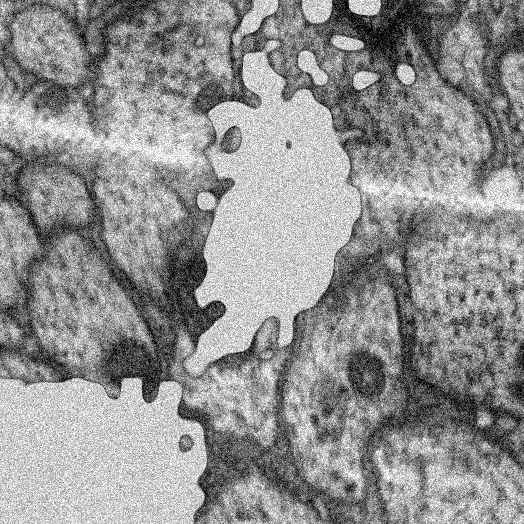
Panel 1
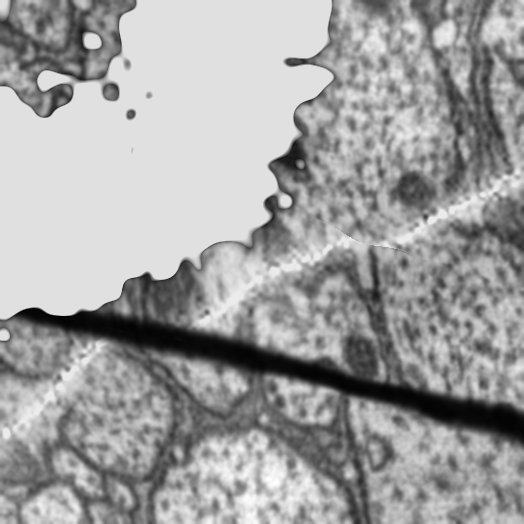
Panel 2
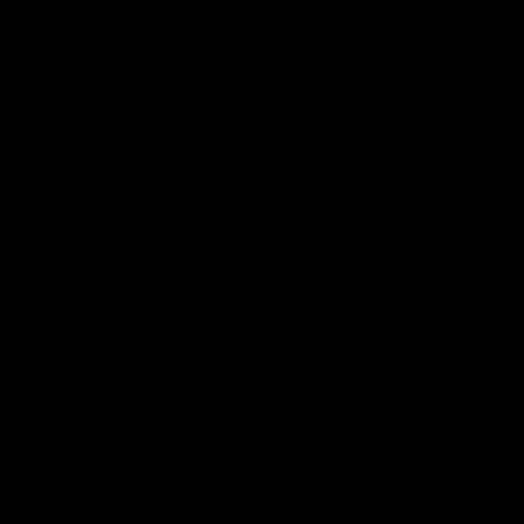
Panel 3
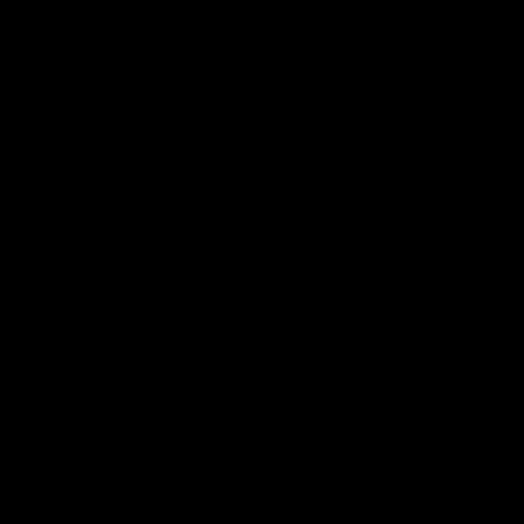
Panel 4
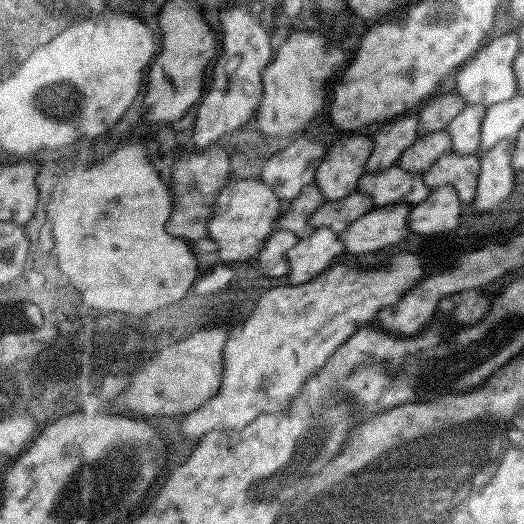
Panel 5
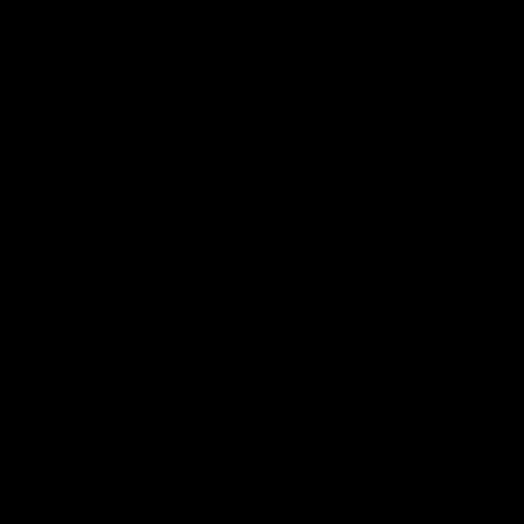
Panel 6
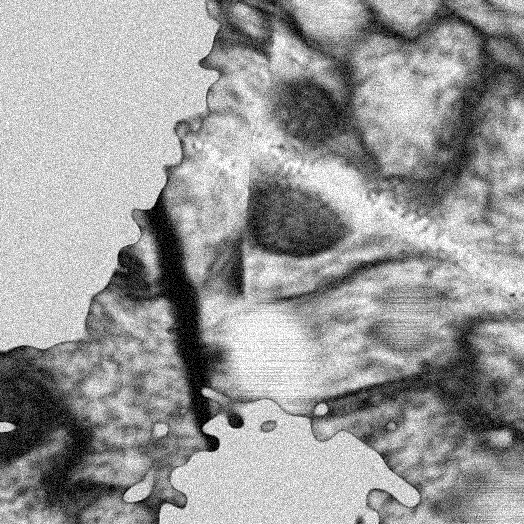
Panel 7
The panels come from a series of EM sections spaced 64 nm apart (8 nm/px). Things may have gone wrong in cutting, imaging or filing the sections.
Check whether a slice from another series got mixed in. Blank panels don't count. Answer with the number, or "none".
5

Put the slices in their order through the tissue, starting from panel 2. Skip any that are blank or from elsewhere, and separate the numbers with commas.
2, 7, 1

